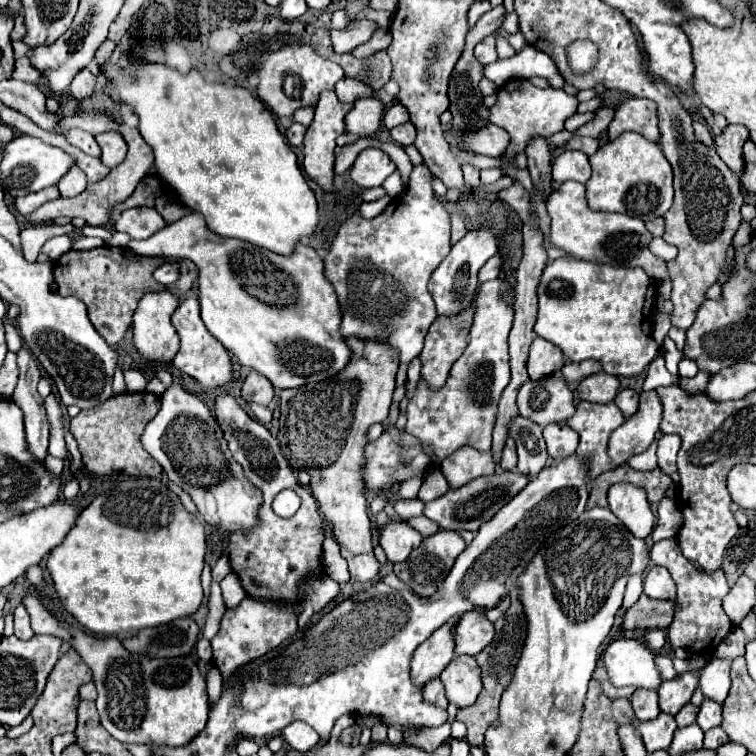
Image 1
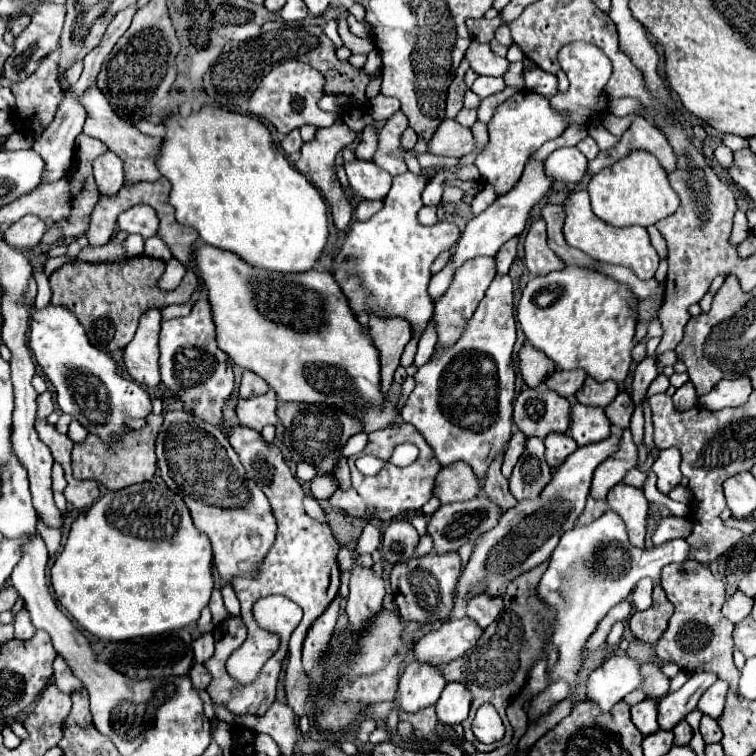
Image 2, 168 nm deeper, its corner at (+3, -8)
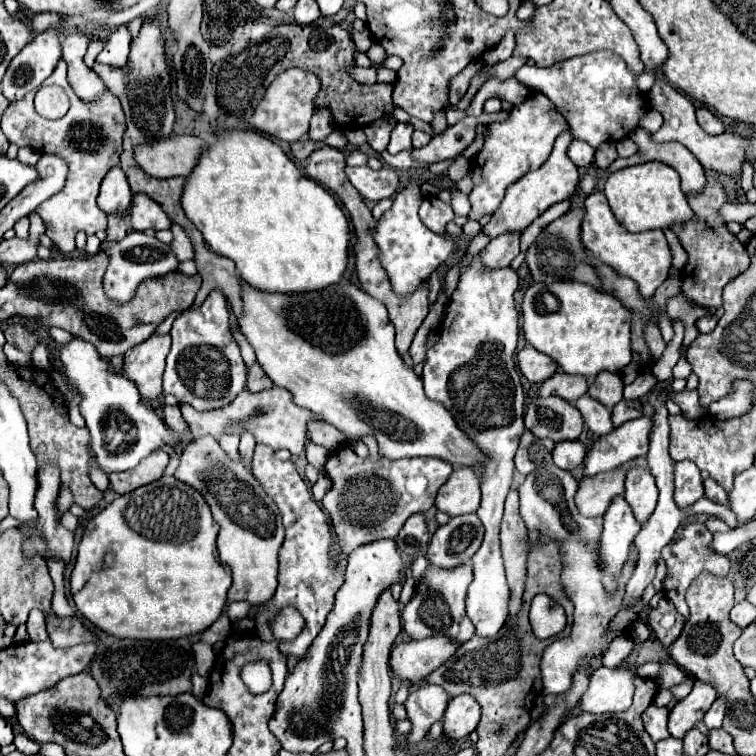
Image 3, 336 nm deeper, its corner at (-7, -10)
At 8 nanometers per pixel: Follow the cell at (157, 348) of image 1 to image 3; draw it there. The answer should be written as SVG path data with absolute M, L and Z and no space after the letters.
M152 334L140 346L134 346L124 354L124 376L138 386L142 398L146 400L162 394L162 372L168 350L170 336Z

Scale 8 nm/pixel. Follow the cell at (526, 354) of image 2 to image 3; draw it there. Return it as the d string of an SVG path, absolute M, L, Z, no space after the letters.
M526 346L518 352L518 368L530 382L536 382L536 384L546 382L558 370L558 366L552 358L534 350L532 346Z

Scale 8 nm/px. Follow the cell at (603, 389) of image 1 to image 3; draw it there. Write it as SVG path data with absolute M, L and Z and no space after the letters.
M600 372L594 382L590 384L588 388L588 394L602 402L604 406L612 408L616 406L620 400L622 400L622 388L624 388L624 382L618 374L612 374L612 372Z

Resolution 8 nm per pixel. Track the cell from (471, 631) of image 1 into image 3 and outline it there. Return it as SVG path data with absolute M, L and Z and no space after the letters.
M440 636L402 642L394 646L390 666L400 678L416 682L452 658L452 654L456 654L456 648L456 642L448 642L448 638Z

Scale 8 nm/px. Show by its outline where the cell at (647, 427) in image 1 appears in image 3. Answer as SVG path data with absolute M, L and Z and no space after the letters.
M622 468L596 474L594 478L584 478L580 482L578 492L576 492L576 506L578 506L580 514L584 514L584 516L604 516L610 502L624 492L624 478L626 478L626 470L622 470Z

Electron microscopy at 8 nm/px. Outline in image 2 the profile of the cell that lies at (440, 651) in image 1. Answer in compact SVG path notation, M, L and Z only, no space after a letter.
M412 660L398 682L398 696L396 704L402 712L418 712L422 708L428 708L436 704L442 690L446 686L446 680L442 680L442 674L438 668L428 664L418 664Z

